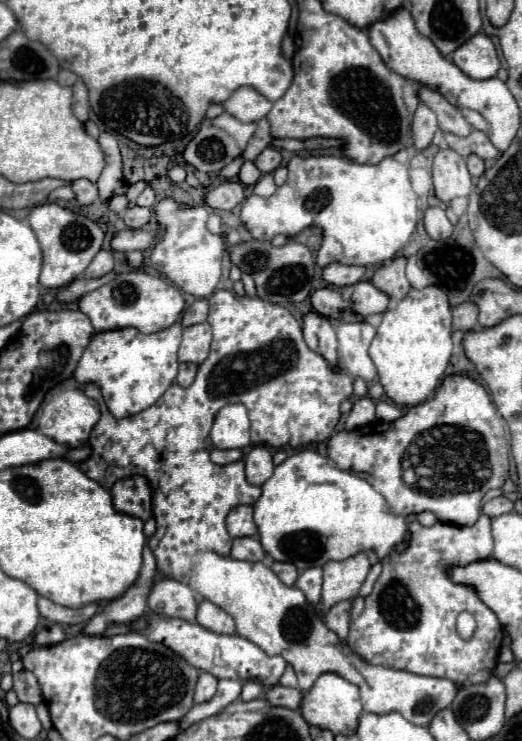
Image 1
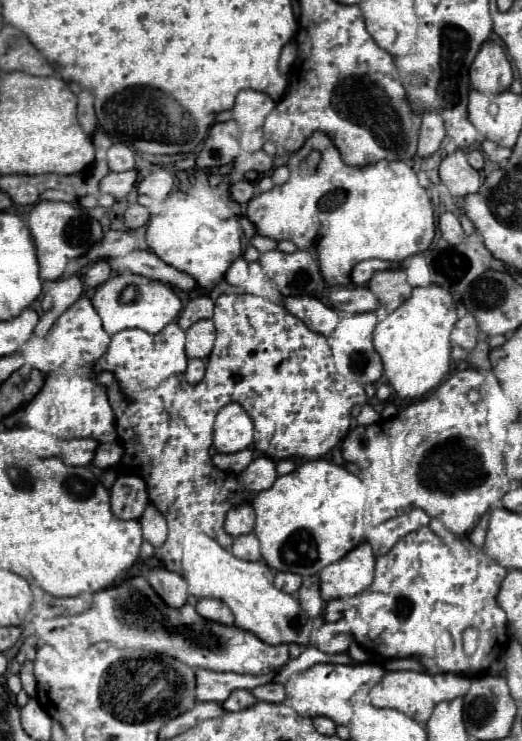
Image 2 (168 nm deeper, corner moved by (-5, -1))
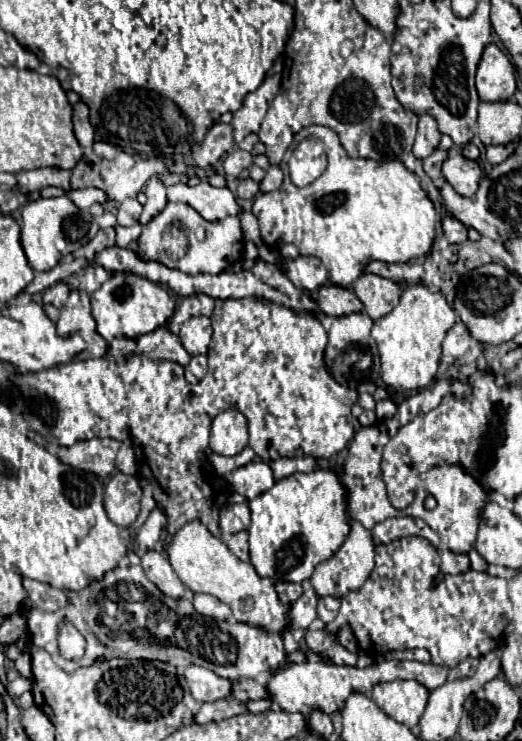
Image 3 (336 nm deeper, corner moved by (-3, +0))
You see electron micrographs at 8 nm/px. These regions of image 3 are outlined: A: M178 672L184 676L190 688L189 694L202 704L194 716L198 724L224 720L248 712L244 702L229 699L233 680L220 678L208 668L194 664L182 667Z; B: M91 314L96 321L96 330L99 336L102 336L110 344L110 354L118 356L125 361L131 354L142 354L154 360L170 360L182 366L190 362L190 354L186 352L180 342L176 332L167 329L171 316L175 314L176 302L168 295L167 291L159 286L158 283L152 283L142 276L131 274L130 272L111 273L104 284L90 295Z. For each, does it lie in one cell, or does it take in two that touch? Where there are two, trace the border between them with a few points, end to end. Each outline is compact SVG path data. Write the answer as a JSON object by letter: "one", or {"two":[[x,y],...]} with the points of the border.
{"A":{"two":[[228,698],[223,697],[201,703]]},"B":{"two":[[166,327],[158,327],[135,338],[116,337],[109,343]]}}

